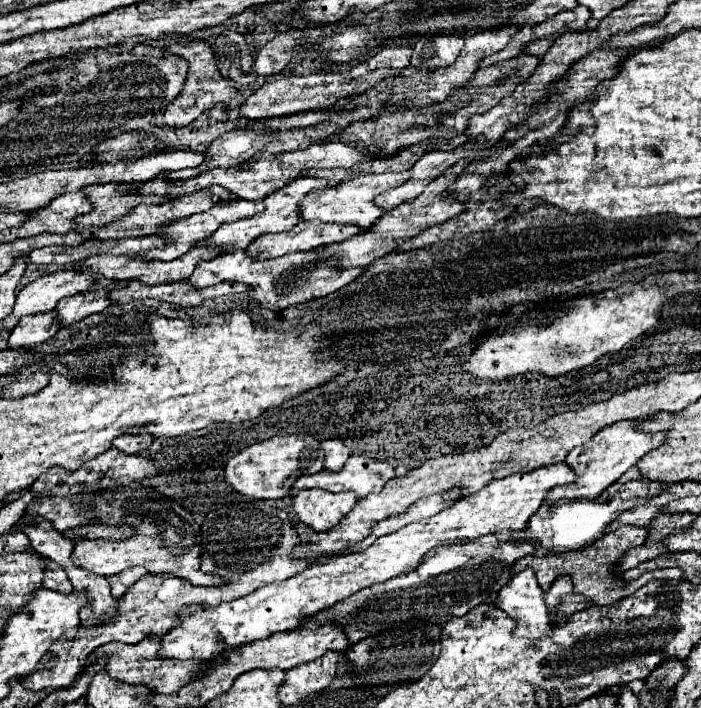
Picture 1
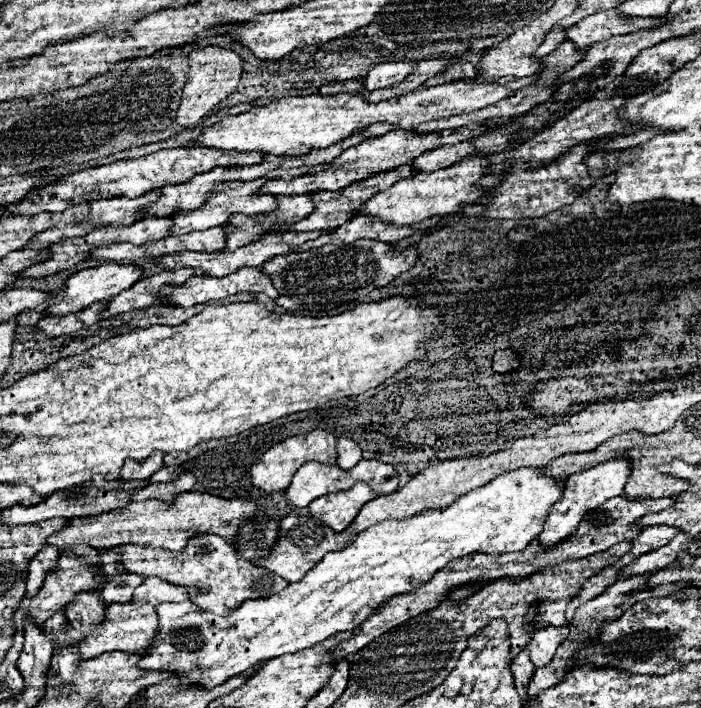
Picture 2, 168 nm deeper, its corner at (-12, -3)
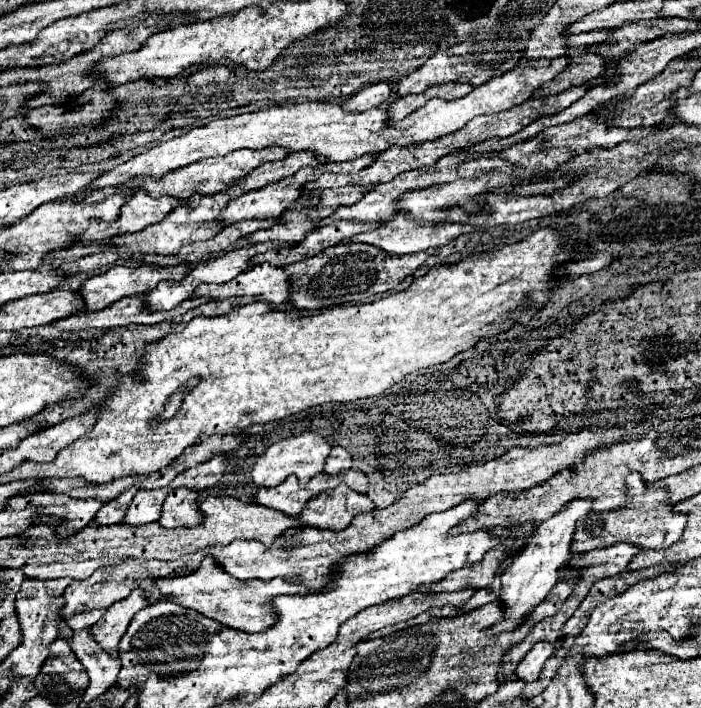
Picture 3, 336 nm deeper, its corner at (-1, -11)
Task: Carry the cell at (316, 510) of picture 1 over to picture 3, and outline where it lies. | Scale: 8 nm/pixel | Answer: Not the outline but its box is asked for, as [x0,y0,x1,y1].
[299,485,375,531]

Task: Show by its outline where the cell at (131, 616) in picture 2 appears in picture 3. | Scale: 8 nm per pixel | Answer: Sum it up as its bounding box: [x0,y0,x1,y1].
[93,589,149,659]

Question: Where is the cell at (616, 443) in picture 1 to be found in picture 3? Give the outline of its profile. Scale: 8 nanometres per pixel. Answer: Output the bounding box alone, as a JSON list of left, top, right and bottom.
[491,499,593,633]

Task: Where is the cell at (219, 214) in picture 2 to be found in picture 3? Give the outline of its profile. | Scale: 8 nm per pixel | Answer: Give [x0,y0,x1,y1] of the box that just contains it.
[221,167,313,225]

